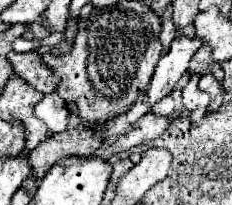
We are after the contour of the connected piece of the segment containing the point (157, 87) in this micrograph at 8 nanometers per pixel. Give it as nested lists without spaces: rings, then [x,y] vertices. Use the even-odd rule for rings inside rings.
[[[178,35],[172,41],[170,49],[166,53],[162,53],[162,57],[156,65],[154,77],[152,77],[146,97],[144,97],[144,103],[154,105],[158,99],[166,97],[176,87],[182,73],[188,71],[188,63],[194,57],[194,53],[200,49],[200,45],[202,45],[200,39],[196,39],[196,37],[190,39],[184,35]]]

